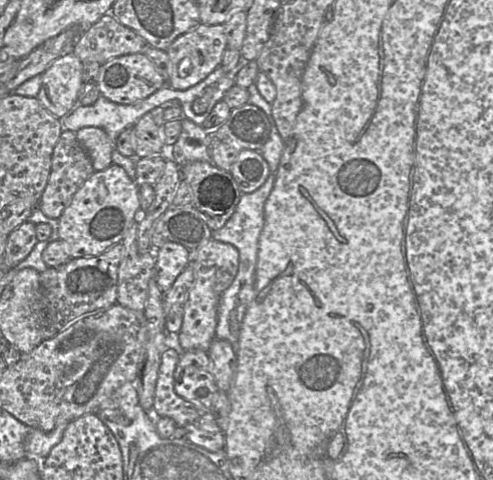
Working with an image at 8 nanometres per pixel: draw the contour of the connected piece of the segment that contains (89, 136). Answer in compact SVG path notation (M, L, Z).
M83 127L75 132L78 141L87 151L95 171L107 169L112 161L112 144L107 133L99 127Z

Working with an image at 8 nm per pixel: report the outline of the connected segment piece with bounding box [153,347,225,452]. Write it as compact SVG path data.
M167 347L161 355L161 363L158 372L158 378L155 388L153 415L154 417L169 417L173 419L176 426L181 426L186 431L187 438L193 443L206 450L217 452L224 451L225 446L225 433L219 427L216 419L210 409L198 406L185 398L179 396L174 389L174 372L179 361L180 354L174 348Z

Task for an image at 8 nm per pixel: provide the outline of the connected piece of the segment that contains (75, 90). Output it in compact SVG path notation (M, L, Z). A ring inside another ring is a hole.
M74 52L68 53L54 60L41 76L42 84L36 98L51 114L62 118L78 104L83 62Z

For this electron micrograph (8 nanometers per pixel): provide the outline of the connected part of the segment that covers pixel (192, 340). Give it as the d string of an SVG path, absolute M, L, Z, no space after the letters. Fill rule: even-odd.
M212 239L201 248L190 252L189 262L192 266L194 280L189 291L188 299L183 306L184 315L182 326L177 335L169 336L174 336L174 338L176 338L182 351L207 351L212 341L216 339L215 333L217 326L217 310L220 297L222 293L231 285L238 271L239 252L231 244L215 241Z

